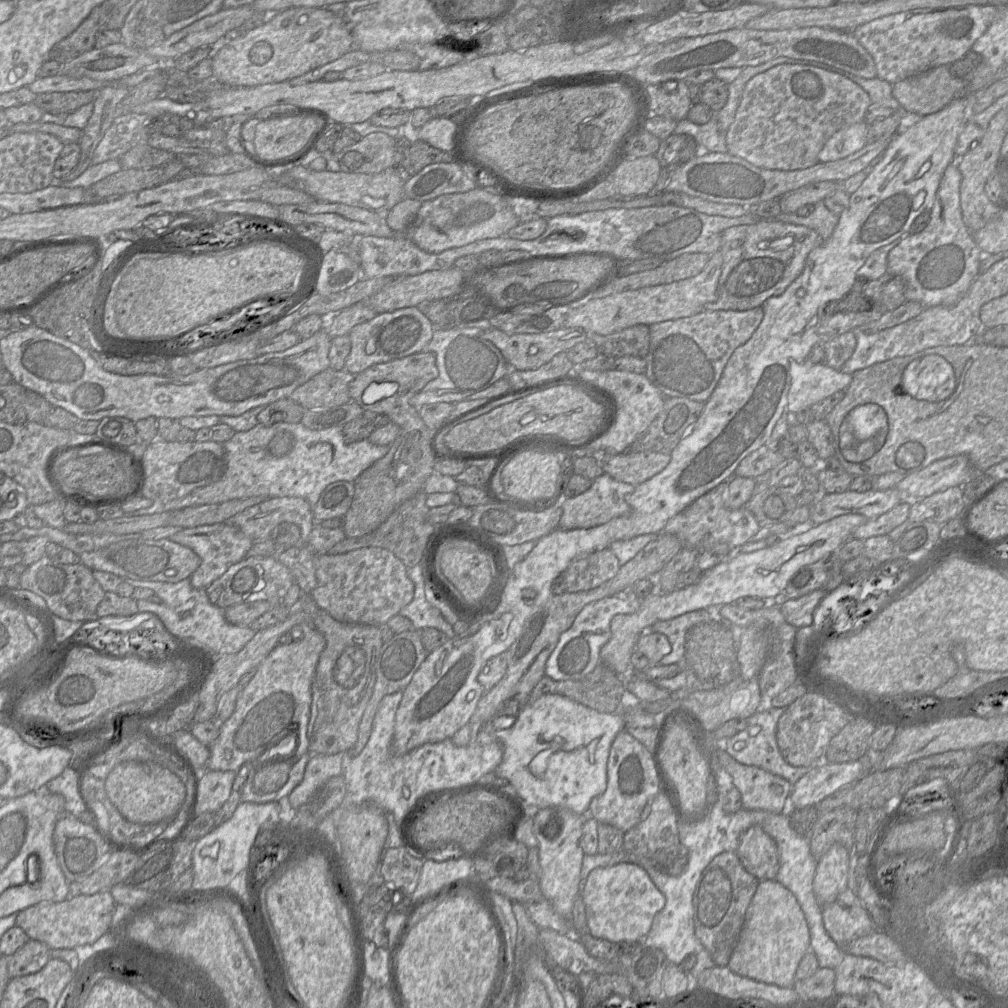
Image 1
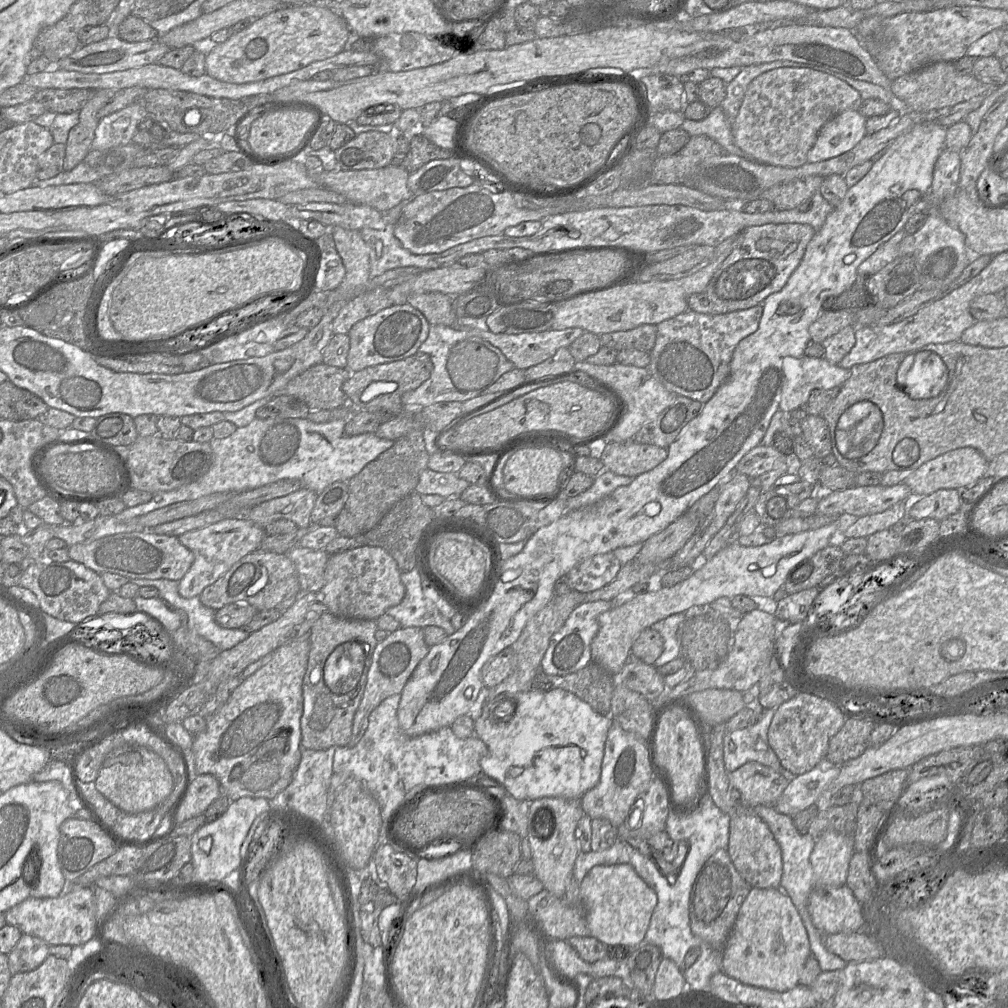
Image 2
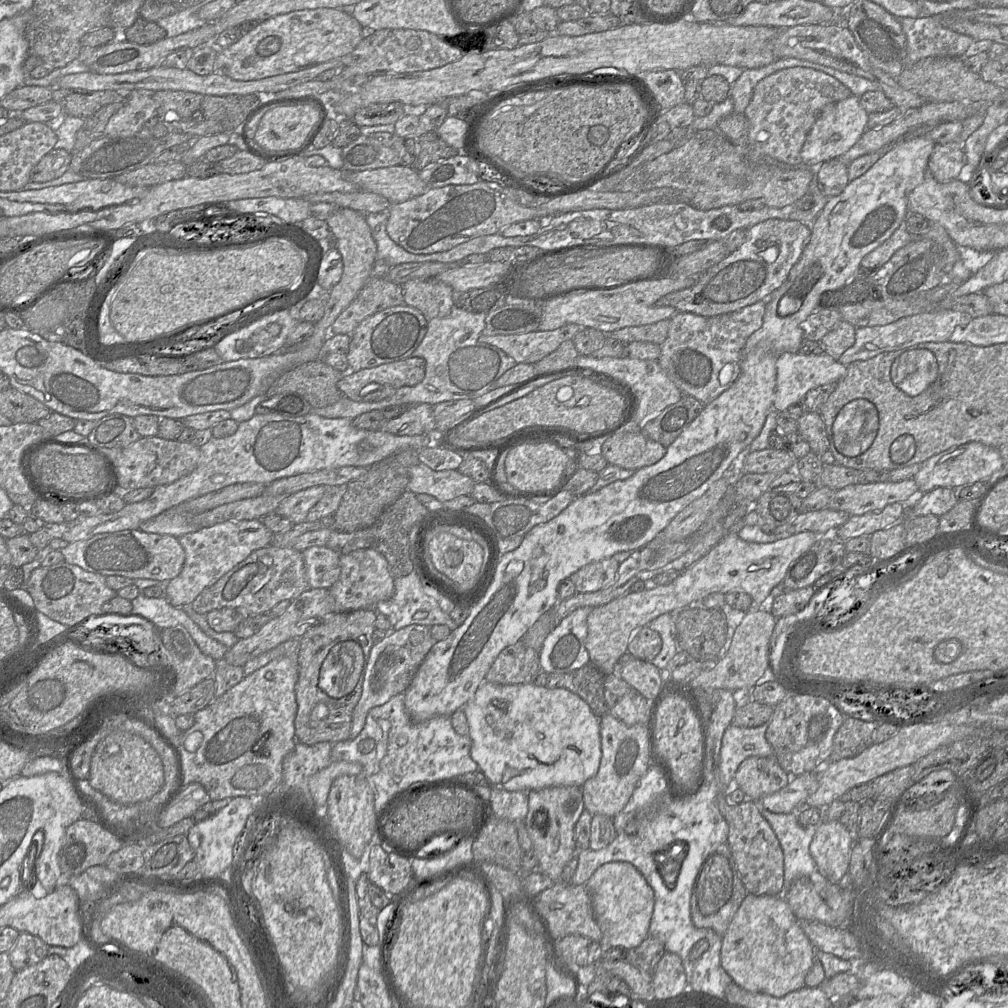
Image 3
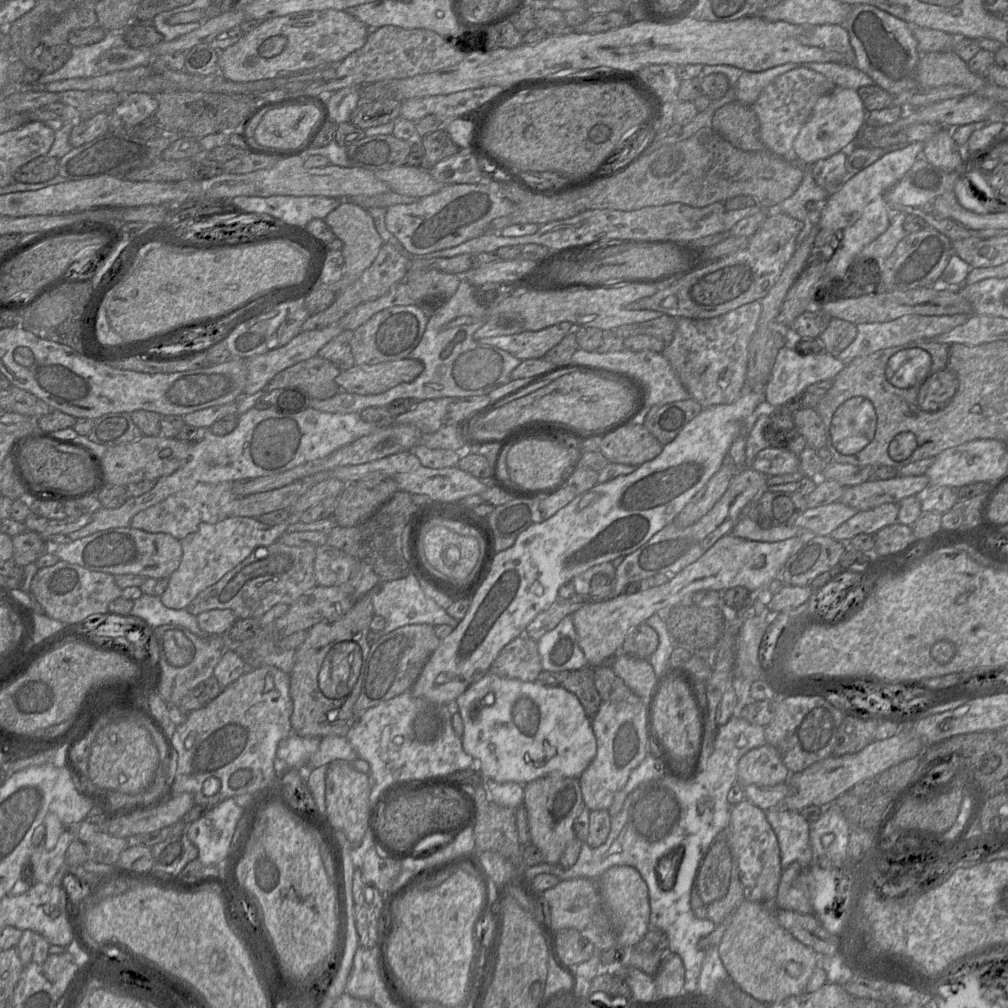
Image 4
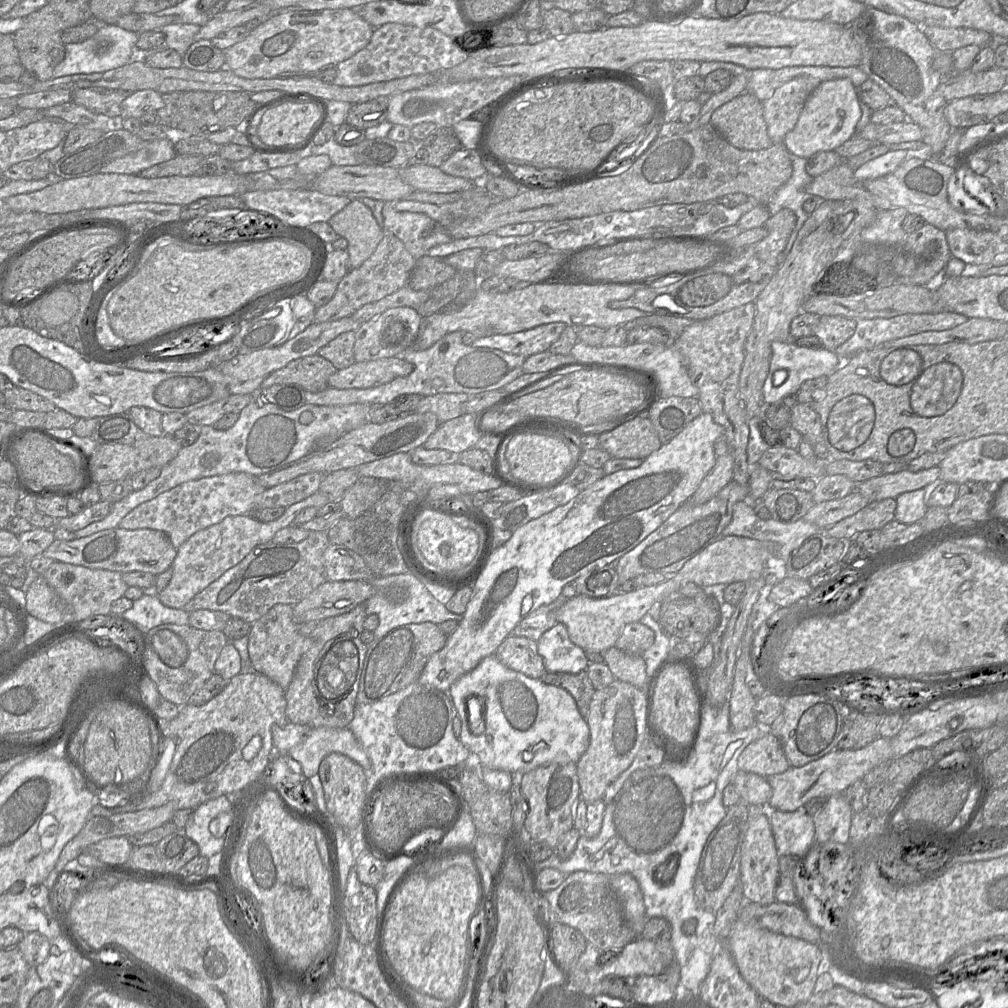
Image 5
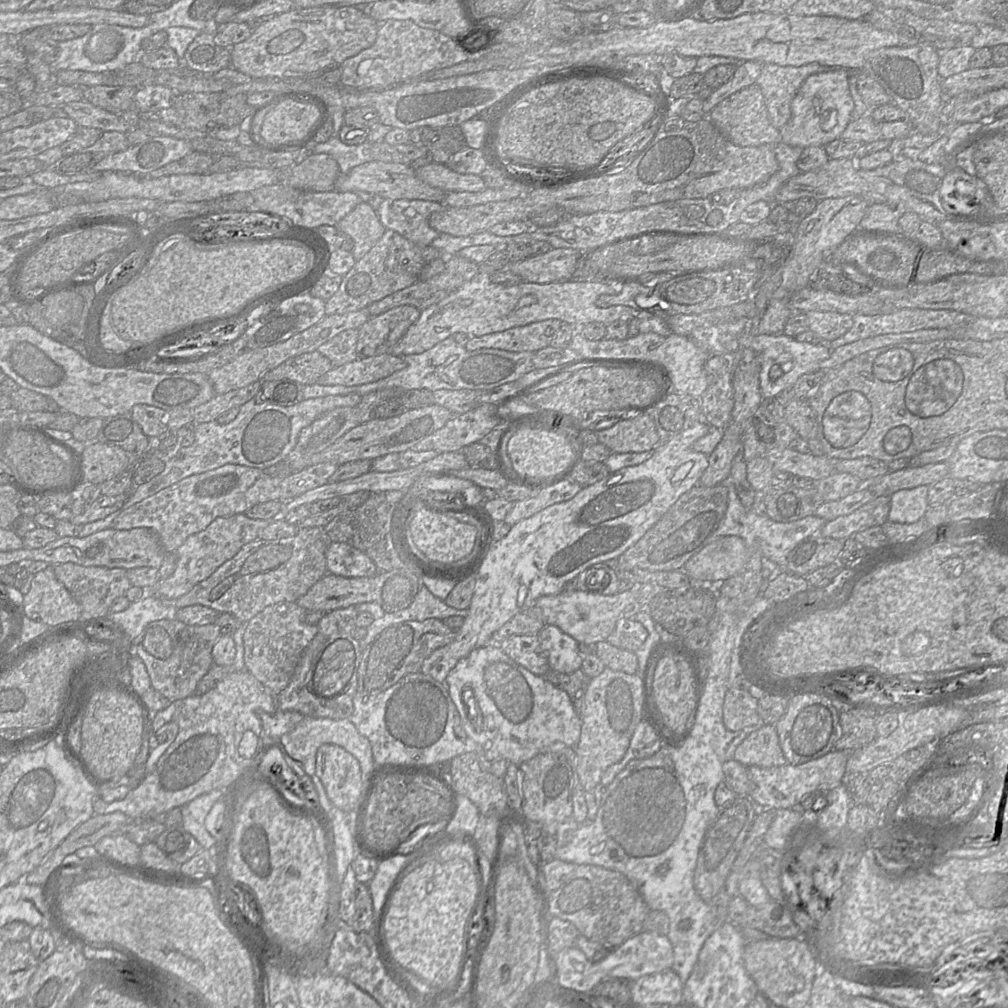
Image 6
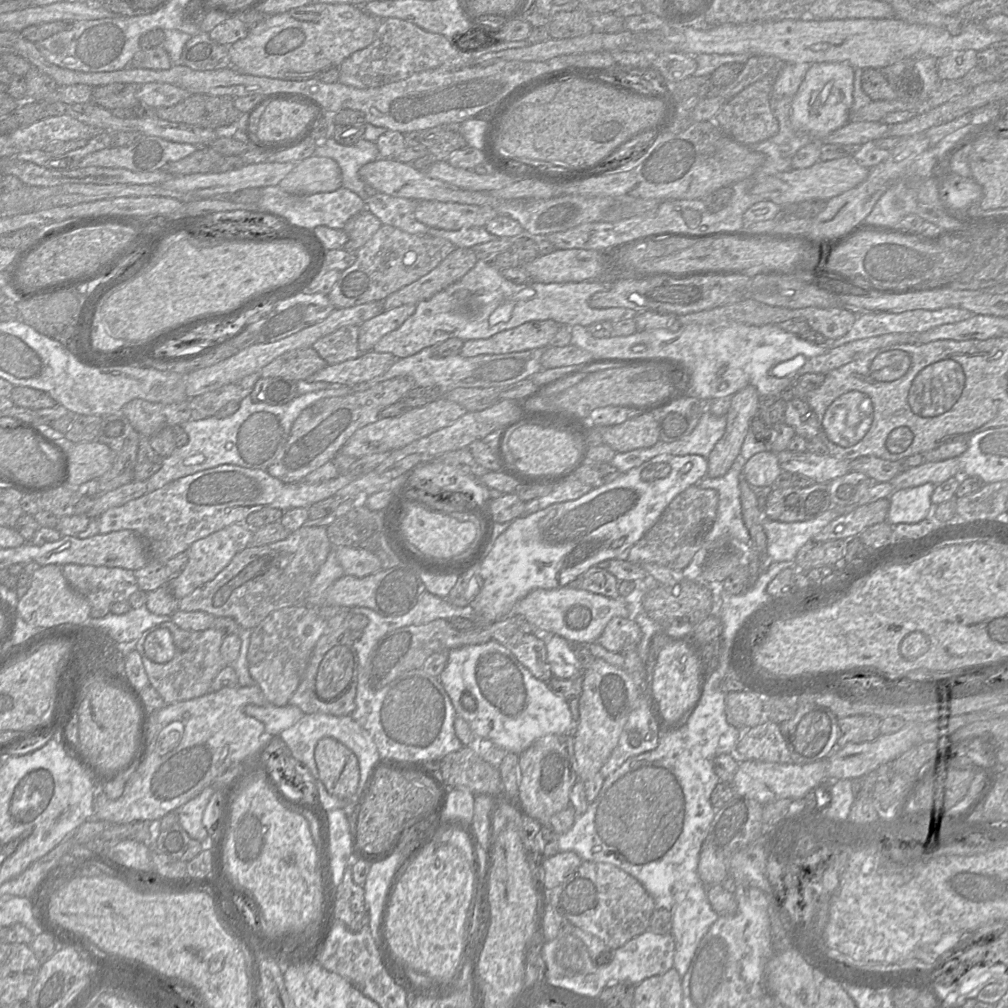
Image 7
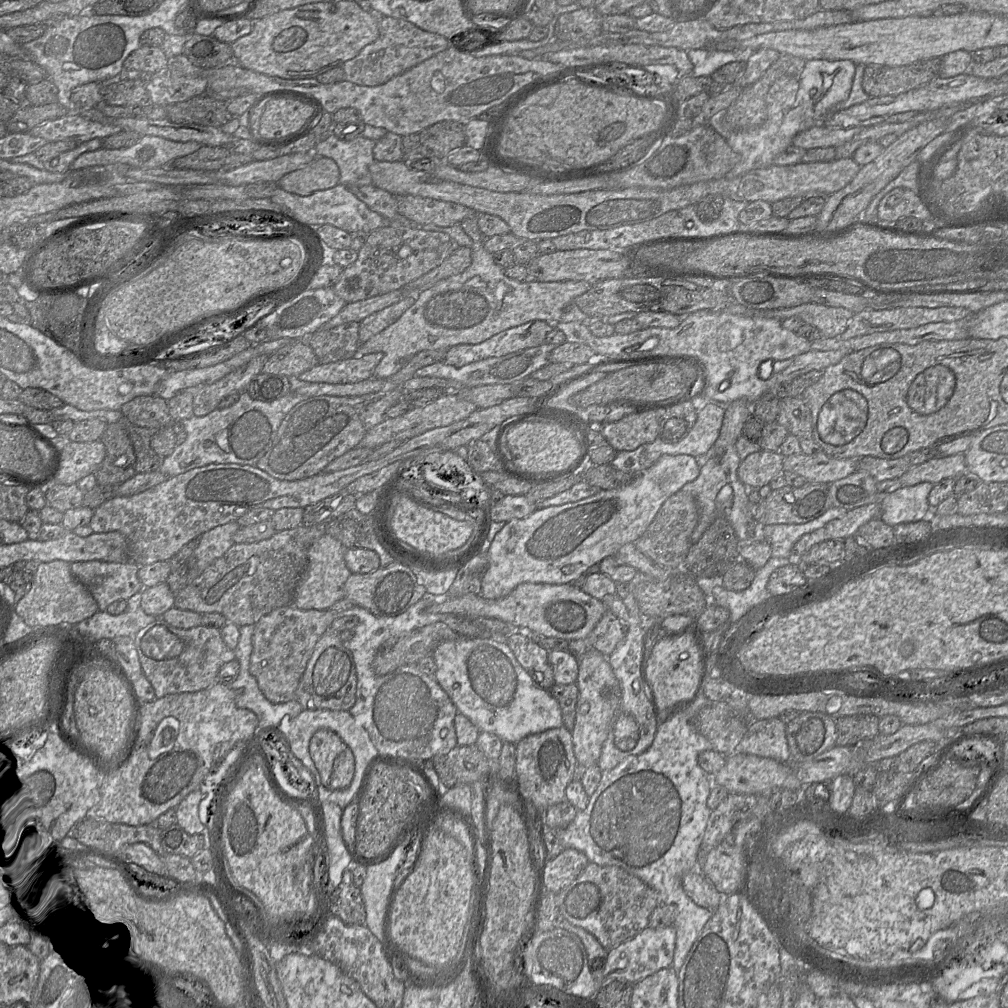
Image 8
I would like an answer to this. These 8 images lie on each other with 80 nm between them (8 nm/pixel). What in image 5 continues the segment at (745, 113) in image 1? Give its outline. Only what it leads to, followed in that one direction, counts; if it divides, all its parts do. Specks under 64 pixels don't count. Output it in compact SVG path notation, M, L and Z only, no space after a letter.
M796 77L763 101L764 119L772 144L783 144L785 135L795 127L807 98L820 83L815 78Z

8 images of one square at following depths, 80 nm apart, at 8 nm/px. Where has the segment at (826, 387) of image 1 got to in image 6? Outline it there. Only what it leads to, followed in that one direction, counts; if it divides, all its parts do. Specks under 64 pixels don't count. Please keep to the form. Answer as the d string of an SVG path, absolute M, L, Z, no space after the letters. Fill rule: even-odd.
M746 331L740 335L739 345L741 350L749 349L759 357L759 363L761 366L759 381L763 398L774 398L783 390L792 388L802 375L818 371L820 369L820 363L828 359L831 354L831 350L826 346L799 342L795 337L789 337L784 333L776 335L752 335ZM788 361L793 363L793 368L776 380L772 380L770 378L771 367Z

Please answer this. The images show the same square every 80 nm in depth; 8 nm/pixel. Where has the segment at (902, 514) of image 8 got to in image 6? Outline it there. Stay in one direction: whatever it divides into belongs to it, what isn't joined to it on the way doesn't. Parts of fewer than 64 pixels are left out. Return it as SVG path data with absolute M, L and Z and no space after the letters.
M920 485L893 493L890 496L891 507L888 513L888 521L914 523L922 519L929 507L929 488L928 485Z

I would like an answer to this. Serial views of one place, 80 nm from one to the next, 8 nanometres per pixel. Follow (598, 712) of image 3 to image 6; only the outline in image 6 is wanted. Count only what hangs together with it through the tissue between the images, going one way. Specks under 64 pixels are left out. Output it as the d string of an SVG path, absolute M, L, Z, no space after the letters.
M578 669L570 674L549 670L543 677L556 688L567 693L577 716L582 720L582 707L591 678L582 669Z

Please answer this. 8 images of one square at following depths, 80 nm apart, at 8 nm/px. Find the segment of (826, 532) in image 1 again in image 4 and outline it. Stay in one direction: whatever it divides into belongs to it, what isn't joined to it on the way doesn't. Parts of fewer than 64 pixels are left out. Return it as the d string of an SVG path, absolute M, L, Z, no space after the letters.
M731 533L722 536L695 562L673 576L668 582L657 587L650 587L647 590L634 594L620 594L616 597L603 601L595 601L582 606L571 616L575 631L578 637L578 644L587 660L588 666L598 667L608 664L611 667L611 659L621 650L622 644L632 628L645 623L655 613L664 613L681 602L689 600L691 595L699 590L716 590L724 592L727 589L737 586L745 587L750 593L768 588L771 581L781 579L787 560L803 546L803 539L792 537L779 542L759 542L736 537Z

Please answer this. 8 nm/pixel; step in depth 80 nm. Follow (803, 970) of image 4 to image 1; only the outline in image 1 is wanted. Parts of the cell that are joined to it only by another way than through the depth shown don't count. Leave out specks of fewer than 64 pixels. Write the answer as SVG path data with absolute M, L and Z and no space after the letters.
M775 879L759 881L728 968L758 982L790 987L794 984L797 967L809 949L809 929L794 895Z

